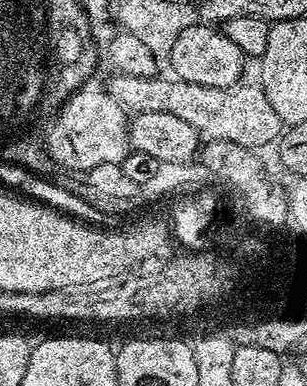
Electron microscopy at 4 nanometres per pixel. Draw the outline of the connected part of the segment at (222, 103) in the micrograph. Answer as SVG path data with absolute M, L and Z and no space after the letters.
M116 73L107 78L106 93L116 100L115 104L119 108L129 114L165 112L169 115L175 115L183 122L190 123L190 126L194 127L200 135L213 141L226 141L228 144L242 144L254 148L264 144L273 144L282 133L282 122L278 119L278 115L274 115L274 109L270 107L270 103L259 84L237 83L229 89L226 87L202 87L198 83L186 83L172 75L160 76L134 77L125 73Z

